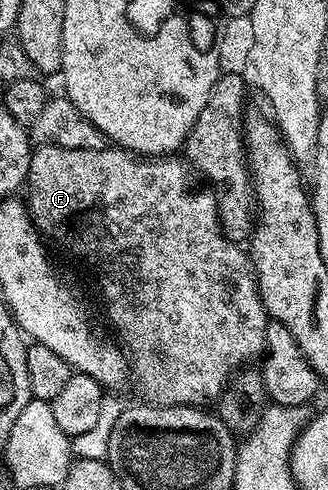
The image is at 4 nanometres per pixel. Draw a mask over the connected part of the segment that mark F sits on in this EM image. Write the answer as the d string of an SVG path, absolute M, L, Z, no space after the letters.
M39 145L32 150L31 160L29 161L29 173L27 174L27 181L25 184L25 202L27 204L27 211L31 215L32 221L35 223L35 228L39 230L40 236L44 240L56 243L59 247L64 247L71 255L76 255L89 270L95 274L95 279L99 282L99 295L103 298L103 307L107 310L107 319L111 322L111 327L116 331L118 342L125 348L126 354L129 356L129 367L133 372L133 379L140 383L139 391L144 395L146 402L151 405L158 405L160 407L197 407L200 409L206 408L208 405L214 404L219 396L227 389L227 384L231 382L231 376L236 371L246 368L248 365L260 358L264 354L267 346L267 324L269 316L261 297L259 296L259 282L255 279L255 268L251 266L250 254L240 244L235 243L229 239L226 233L223 232L223 226L219 223L219 199L211 191L206 191L203 187L195 187L196 176L193 174L192 168L188 166L182 158L179 157L144 157L134 154L130 151L124 151L114 145L108 145L101 149L65 149L64 147L48 147L46 145Z

